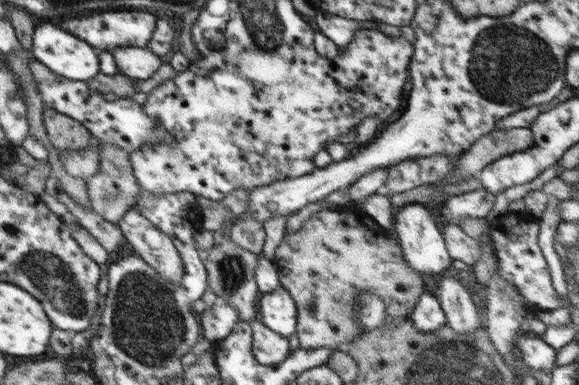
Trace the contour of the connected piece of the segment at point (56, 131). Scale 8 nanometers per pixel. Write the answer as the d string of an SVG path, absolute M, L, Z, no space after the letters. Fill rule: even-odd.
M46 107L43 111L45 130L55 148L78 151L95 143L90 130L78 120Z

